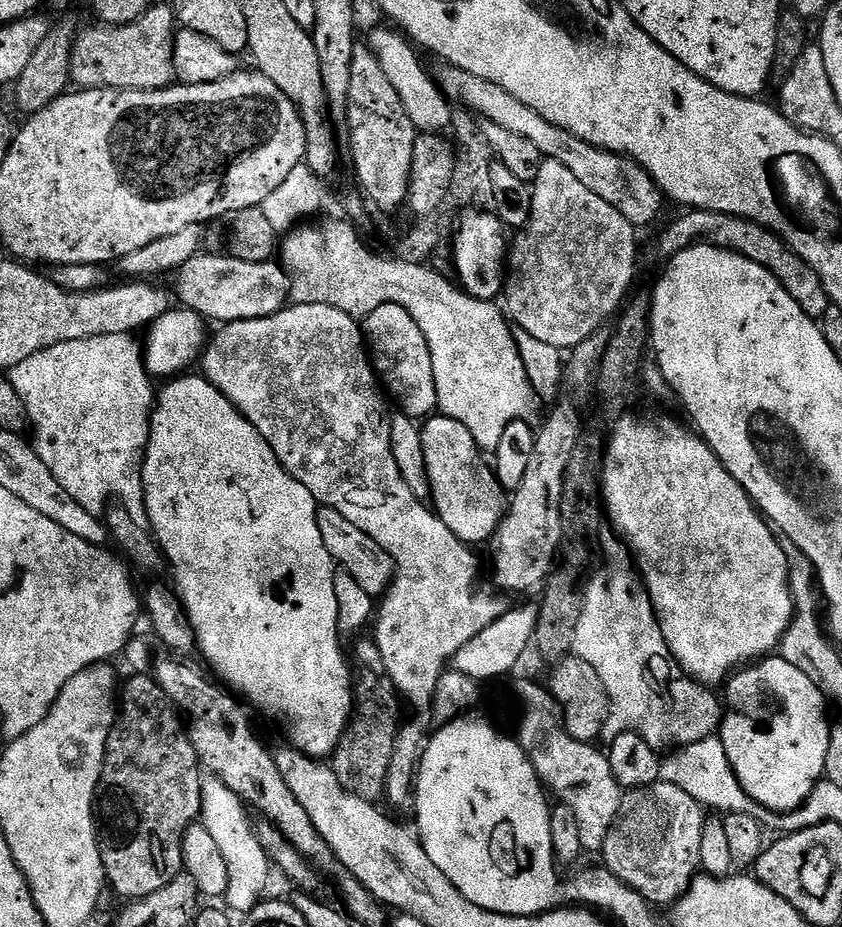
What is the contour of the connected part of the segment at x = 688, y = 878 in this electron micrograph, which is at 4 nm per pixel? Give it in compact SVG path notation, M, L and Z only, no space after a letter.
M657 782L645 788L629 788L621 795L618 814L604 839L603 867L614 873L627 888L632 888L643 900L653 906L671 906L683 896L700 868L702 830L706 819L705 809L686 790Z

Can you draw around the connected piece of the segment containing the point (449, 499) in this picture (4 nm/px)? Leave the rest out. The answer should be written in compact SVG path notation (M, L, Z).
M439 414L427 417L420 433L436 515L464 544L477 546L491 541L506 511L506 492L496 480L493 465L484 461L485 453L474 442L474 434L462 422Z

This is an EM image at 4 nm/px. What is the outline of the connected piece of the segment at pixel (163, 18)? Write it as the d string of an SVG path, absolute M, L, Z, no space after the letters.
M157 3L142 18L129 24L102 24L88 28L79 33L72 47L71 83L77 89L85 88L118 88L134 92L153 92L159 88L171 88L176 80L174 66L174 42L178 31L176 13L167 3Z

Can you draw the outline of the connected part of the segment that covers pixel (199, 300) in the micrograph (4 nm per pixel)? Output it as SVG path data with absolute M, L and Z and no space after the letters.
M201 254L190 258L190 262L186 262L186 266L177 268L174 273L176 279L176 292L174 288L174 296L183 307L187 308L190 312L197 312L199 316L203 316L205 321L212 322L212 320L220 320L219 322L231 322L234 320L257 320L263 316L273 316L275 312L281 311L289 303L290 289L288 287L288 274L284 271L279 263L267 260L266 262L242 262L238 258L234 258L230 254L223 254L224 256L207 256Z

